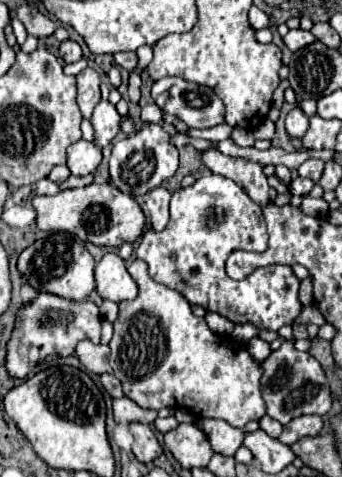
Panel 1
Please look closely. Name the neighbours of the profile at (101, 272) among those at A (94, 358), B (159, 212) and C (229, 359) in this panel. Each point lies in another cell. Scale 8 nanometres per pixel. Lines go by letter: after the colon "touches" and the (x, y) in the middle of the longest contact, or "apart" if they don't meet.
A: apart
B: apart
C: touches (134, 281)

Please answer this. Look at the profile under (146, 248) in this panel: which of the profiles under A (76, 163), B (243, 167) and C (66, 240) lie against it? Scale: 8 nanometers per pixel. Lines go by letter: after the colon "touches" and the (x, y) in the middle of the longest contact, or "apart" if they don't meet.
A: apart
B: touches (239, 186)
C: apart

